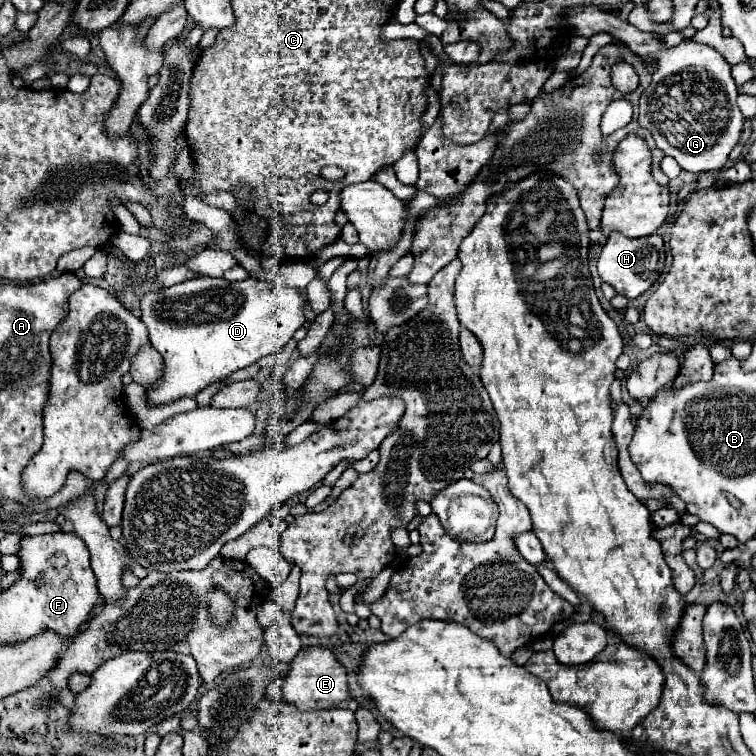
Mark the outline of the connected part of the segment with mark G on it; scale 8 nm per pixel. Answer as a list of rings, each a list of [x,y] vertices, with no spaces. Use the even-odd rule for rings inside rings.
[[[594,5],[584,9],[564,9],[574,35],[592,37],[596,33],[610,33],[622,39],[636,55],[654,57],[656,71],[652,73],[652,83],[640,97],[640,127],[650,131],[656,147],[666,155],[674,157],[678,165],[688,173],[716,173],[726,167],[728,153],[738,143],[744,115],[736,105],[738,89],[730,75],[730,65],[712,47],[694,41],[682,41],[678,47],[668,49],[660,45],[652,33],[644,33],[632,27],[628,21],[618,19],[614,13],[596,9]],[[650,109],[716,109],[716,117],[650,117]]]

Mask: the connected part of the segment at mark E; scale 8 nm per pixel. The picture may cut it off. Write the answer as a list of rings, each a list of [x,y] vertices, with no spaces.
[[[306,647],[300,649],[298,655],[290,663],[290,671],[282,685],[282,697],[296,705],[300,711],[310,709],[328,709],[340,707],[348,697],[348,679],[346,667],[336,659],[336,655],[326,647]]]

